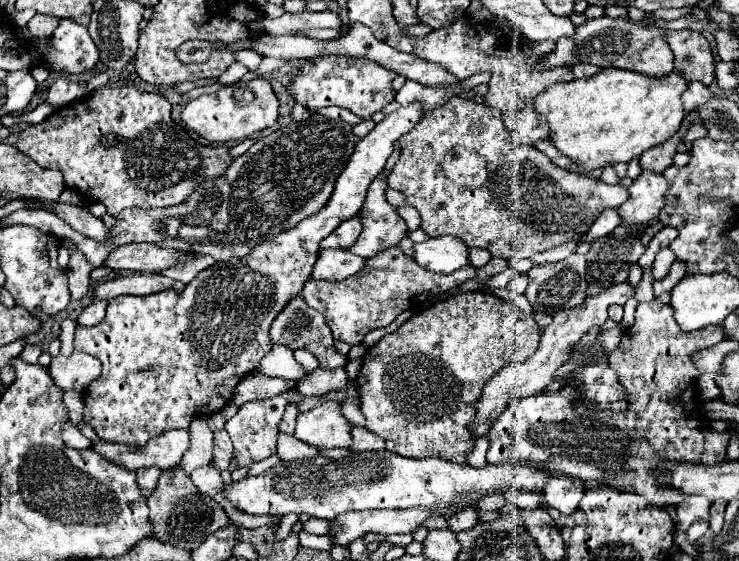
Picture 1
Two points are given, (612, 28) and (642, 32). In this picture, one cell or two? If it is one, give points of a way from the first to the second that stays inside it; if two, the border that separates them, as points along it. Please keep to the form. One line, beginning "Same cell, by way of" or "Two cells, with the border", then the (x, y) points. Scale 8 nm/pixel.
Same cell, by way of (627, 26)

